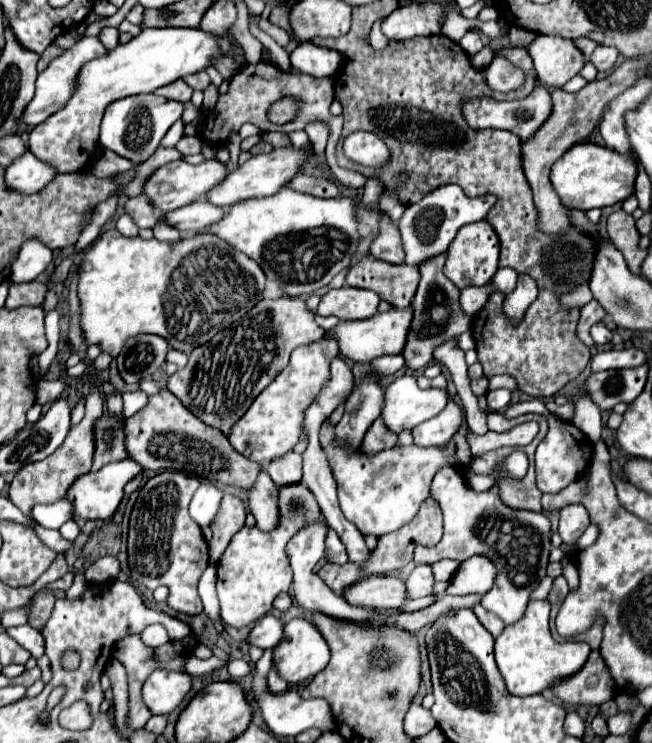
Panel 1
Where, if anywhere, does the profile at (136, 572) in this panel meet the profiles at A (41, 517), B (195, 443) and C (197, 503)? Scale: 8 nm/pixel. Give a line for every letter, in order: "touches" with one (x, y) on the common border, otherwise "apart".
A: apart
B: touches (183, 473)
C: touches (189, 504)

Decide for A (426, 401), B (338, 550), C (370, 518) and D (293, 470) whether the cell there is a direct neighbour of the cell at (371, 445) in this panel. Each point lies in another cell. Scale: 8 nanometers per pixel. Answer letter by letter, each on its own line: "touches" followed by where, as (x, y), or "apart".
A: touches (386, 427)
B: apart
C: touches (376, 453)
D: apart

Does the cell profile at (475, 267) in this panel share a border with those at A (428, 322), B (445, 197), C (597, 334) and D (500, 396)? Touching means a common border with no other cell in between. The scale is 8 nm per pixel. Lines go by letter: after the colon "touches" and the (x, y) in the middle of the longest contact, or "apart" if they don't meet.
A: touches (447, 276)
B: touches (461, 228)
C: apart
D: apart

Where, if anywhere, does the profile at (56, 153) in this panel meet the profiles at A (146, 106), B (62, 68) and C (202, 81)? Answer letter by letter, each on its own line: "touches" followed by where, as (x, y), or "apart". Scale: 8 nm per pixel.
A: touches (111, 103)
B: touches (72, 91)
C: touches (192, 73)

